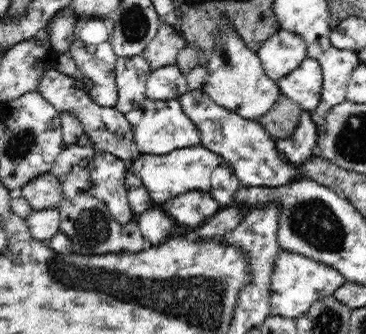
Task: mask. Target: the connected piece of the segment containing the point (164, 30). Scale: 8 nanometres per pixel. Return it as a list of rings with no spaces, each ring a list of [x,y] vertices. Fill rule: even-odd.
[[[161,23],[158,29],[155,38],[147,43],[141,54],[149,63],[151,70],[175,65],[179,51],[188,45],[178,28],[167,23]]]

